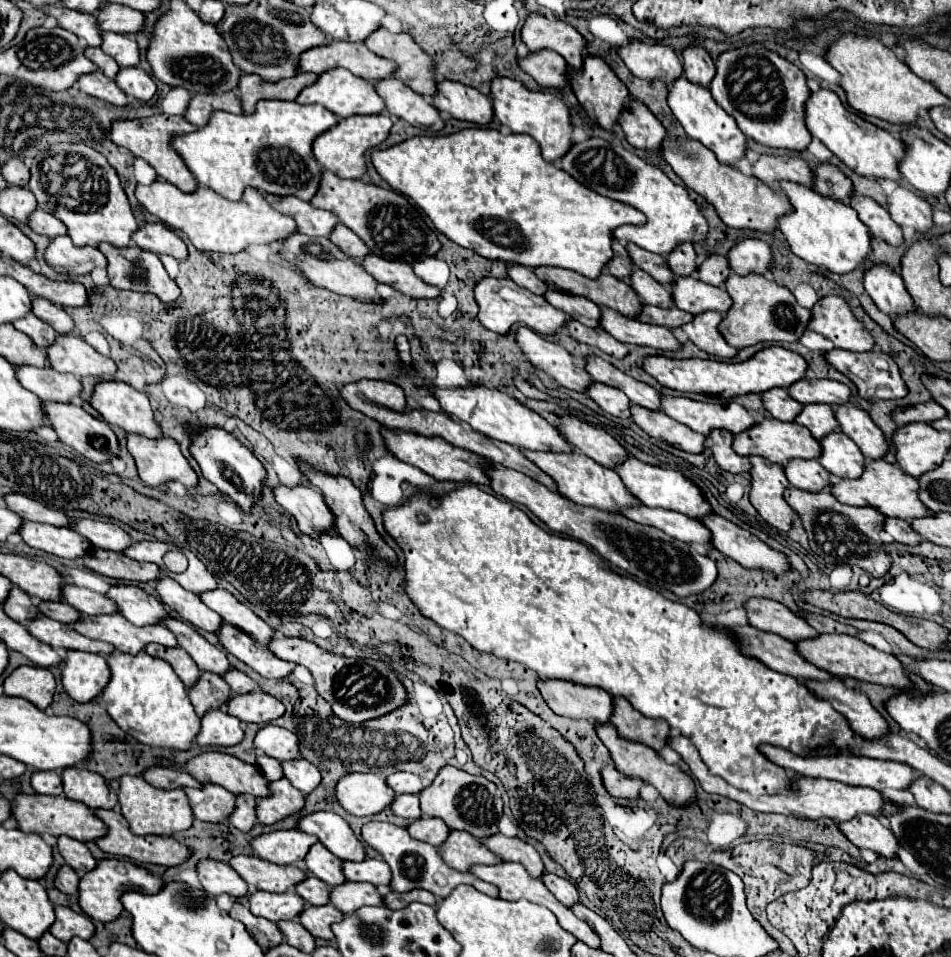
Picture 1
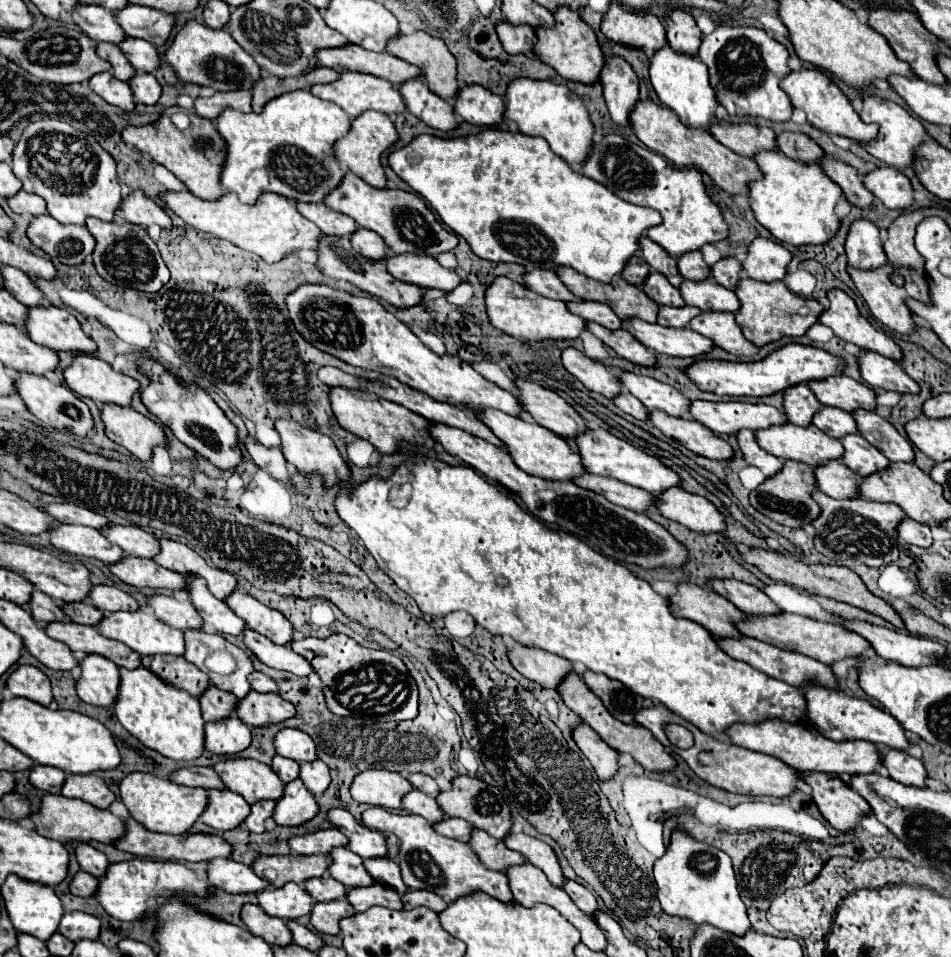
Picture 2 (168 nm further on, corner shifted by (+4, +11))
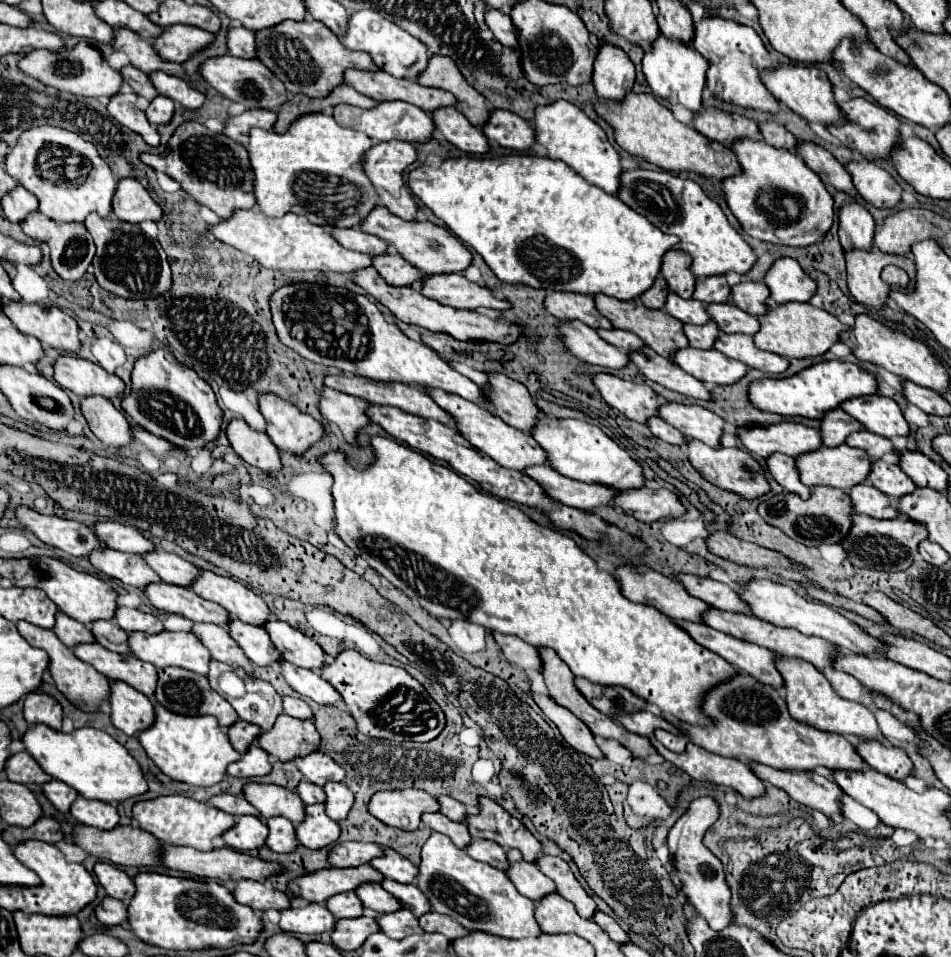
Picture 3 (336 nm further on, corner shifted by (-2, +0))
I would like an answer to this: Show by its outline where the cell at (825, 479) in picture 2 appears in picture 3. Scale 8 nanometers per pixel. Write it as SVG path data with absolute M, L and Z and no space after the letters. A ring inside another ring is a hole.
M861 483L855 489L851 489L851 501L857 513L869 515L873 519L895 519L899 517L897 501L889 495L883 495L879 489Z

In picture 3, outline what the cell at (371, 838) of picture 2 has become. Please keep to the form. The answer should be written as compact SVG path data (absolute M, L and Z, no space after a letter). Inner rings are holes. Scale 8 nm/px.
M383 847L383 851L385 851L385 855L375 859L375 863L371 863L371 865L377 871L381 871L387 879L393 879L397 883L413 883L419 869L411 861L403 859L399 853L395 853L395 851L387 849L387 847Z

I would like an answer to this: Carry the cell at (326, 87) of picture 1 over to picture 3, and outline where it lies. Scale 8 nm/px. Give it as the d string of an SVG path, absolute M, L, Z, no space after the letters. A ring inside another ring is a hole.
M379 103L371 111L351 107L351 105L339 105L333 109L333 117L339 125L355 129L355 131L363 131L377 143L391 141L391 139L401 139L407 143L427 143L435 131L433 117L427 111L423 111L415 105L409 105L409 103Z

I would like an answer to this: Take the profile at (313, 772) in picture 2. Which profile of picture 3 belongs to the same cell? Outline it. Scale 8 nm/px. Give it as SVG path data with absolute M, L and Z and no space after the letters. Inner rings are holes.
M327 783L327 787L323 787L327 793L327 815L333 821L343 821L349 817L349 811L355 803L353 793L347 789L345 783Z

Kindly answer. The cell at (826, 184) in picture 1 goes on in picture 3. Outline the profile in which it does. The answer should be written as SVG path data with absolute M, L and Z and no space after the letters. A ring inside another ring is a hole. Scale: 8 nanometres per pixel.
M775 121L761 123L759 131L761 131L761 137L767 143L771 143L773 147L783 147L783 149L789 149L789 151L795 151L795 147L797 147L797 137L791 135L783 125L779 125Z

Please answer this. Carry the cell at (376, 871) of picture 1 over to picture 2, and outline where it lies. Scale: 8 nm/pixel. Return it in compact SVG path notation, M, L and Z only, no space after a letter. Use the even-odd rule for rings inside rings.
M365 858L363 860L363 866L365 870L375 878L375 880L381 880L381 884L393 888L395 892L405 892L405 884L401 880L401 874L399 874L399 866L389 860L389 858Z

